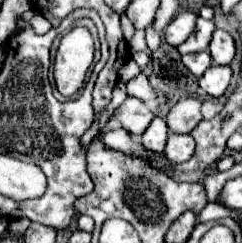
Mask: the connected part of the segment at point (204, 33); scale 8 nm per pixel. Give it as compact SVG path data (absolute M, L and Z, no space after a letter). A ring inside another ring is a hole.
M200 17L198 23L196 23L196 29L194 29L192 35L190 35L190 39L186 39L186 41L178 47L180 55L198 53L198 51L208 49L208 43L210 43L210 39L212 39L212 33L214 33L214 23Z

